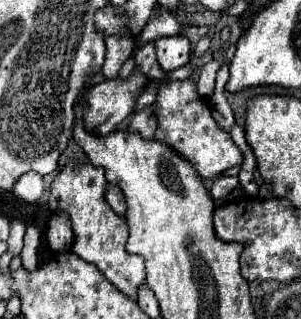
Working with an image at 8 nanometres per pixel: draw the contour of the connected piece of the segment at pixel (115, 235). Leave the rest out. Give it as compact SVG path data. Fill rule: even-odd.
M73 157L53 179L51 197L42 208L52 213L55 211L67 213L75 233L73 253L79 255L83 261L93 263L119 291L135 299L137 285L145 281L145 263L143 257L129 255L125 251L125 243L129 235L127 221L125 217L119 217L115 215L115 211L111 211L111 207L105 201L105 191L107 191L107 179L103 171L93 167L89 161L79 161Z

